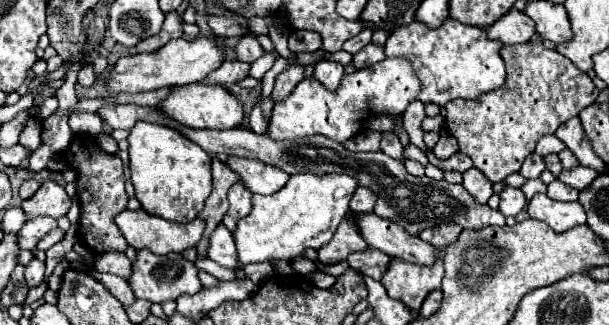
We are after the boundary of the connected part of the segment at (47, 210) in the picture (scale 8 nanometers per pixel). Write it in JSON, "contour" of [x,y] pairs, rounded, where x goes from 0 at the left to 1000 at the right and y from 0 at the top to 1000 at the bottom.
{"contour":[[[76,554],[49,615],[36,622],[33,640],[39,646],[43,677],[56,677],[62,665],[85,665],[95,677],[115,646],[115,609],[99,566]]]}

